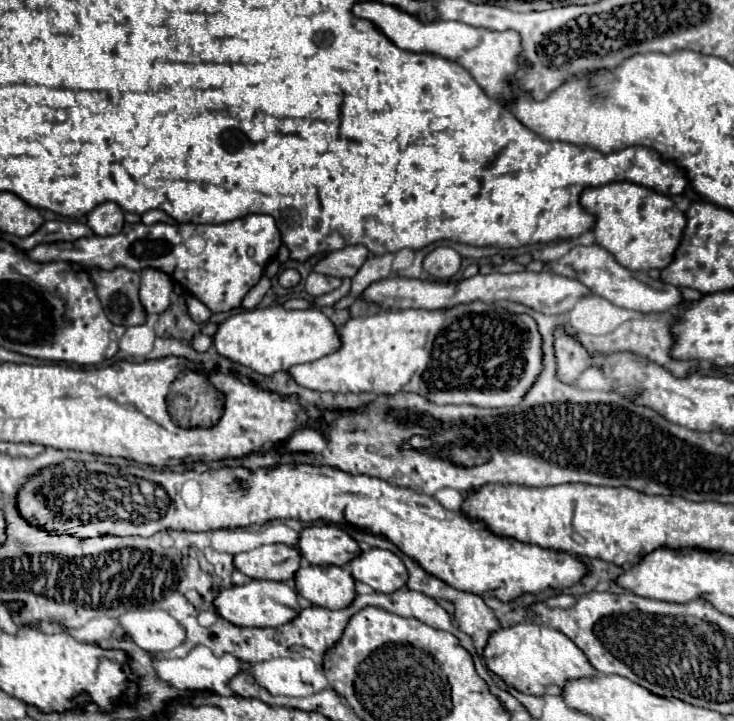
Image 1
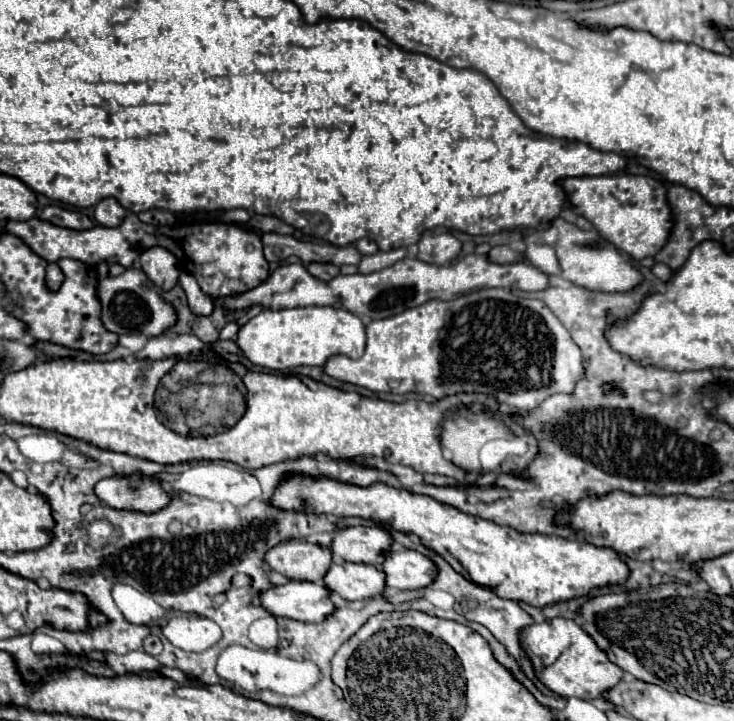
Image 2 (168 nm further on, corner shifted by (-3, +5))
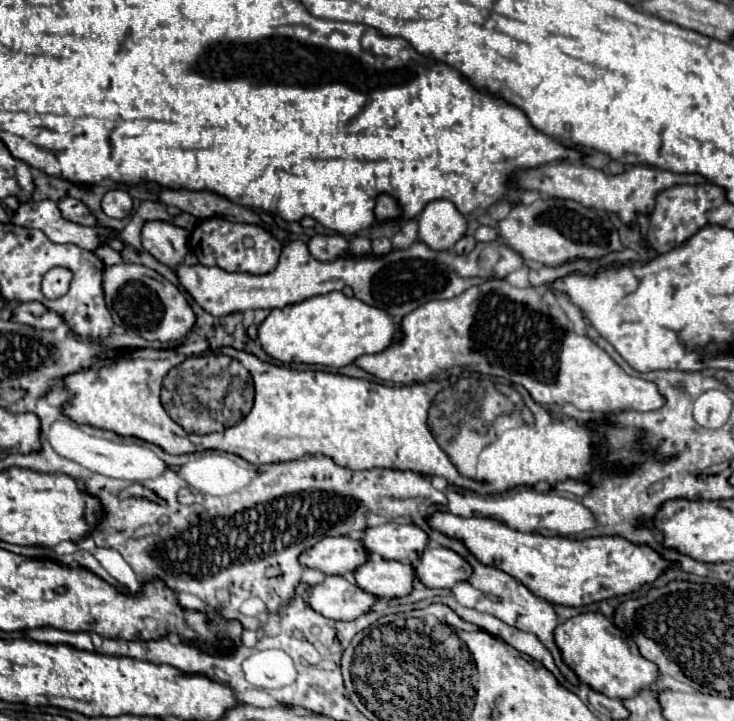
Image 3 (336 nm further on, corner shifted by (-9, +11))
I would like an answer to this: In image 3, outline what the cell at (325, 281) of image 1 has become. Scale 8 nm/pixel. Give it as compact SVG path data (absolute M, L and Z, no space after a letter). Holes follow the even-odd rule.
M315 235L309 241L309 253L321 263L329 263L345 257L347 245L347 239L343 239L341 235Z

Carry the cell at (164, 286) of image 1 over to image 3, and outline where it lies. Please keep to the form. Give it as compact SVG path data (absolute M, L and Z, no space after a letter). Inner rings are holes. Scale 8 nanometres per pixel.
M149 221L141 231L143 249L149 251L159 263L175 269L183 263L189 247L189 233L181 227L175 227L165 221Z

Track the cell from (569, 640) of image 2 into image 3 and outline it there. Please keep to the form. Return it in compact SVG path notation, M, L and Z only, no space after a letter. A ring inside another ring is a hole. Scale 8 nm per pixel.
M601 613L575 615L559 623L553 635L563 661L575 671L579 683L589 685L597 693L605 693L607 697L615 699L627 699L657 681L657 667L651 661L643 659L633 639L619 631Z

